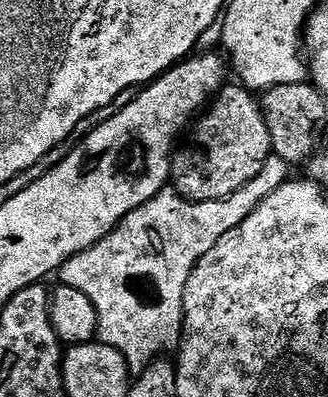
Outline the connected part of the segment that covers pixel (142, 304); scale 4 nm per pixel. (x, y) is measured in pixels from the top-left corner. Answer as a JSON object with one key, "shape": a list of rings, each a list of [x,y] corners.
{"shape":[[[271,154],[264,169],[244,189],[232,193],[226,199],[217,199],[207,203],[191,203],[183,199],[177,190],[164,189],[156,197],[152,197],[140,209],[128,213],[112,233],[108,233],[96,245],[84,249],[74,255],[63,267],[58,268],[56,275],[61,286],[80,289],[88,301],[96,307],[98,314],[97,342],[106,343],[126,358],[126,366],[131,376],[137,377],[143,369],[159,358],[169,347],[177,348],[182,338],[182,314],[184,313],[184,289],[188,285],[188,277],[192,269],[224,237],[224,233],[232,233],[236,225],[240,225],[251,213],[261,205],[264,197],[272,197],[280,185],[284,185],[292,175],[291,164],[279,155]]]}

